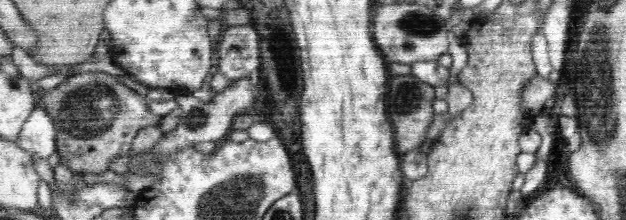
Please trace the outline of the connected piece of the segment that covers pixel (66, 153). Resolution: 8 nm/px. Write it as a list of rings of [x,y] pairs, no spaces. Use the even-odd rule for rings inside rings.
[[[84,72],[66,78],[52,89],[39,88],[36,104],[42,105],[53,121],[57,133],[57,153],[60,165],[67,167],[74,174],[104,173],[110,169],[110,163],[118,157],[128,156],[132,140],[140,129],[149,125],[160,125],[162,117],[149,110],[149,100],[138,95],[136,90],[116,80],[115,75],[104,72]]]

